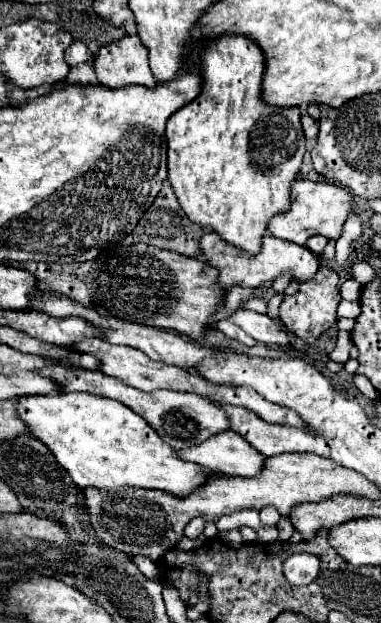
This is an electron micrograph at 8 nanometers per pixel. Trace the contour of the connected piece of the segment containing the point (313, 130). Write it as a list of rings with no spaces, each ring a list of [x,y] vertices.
[[[303,111],[303,115],[301,115],[301,123],[303,123],[303,133],[305,133],[305,137],[307,139],[315,139],[317,137],[317,133],[319,133],[319,125]]]

